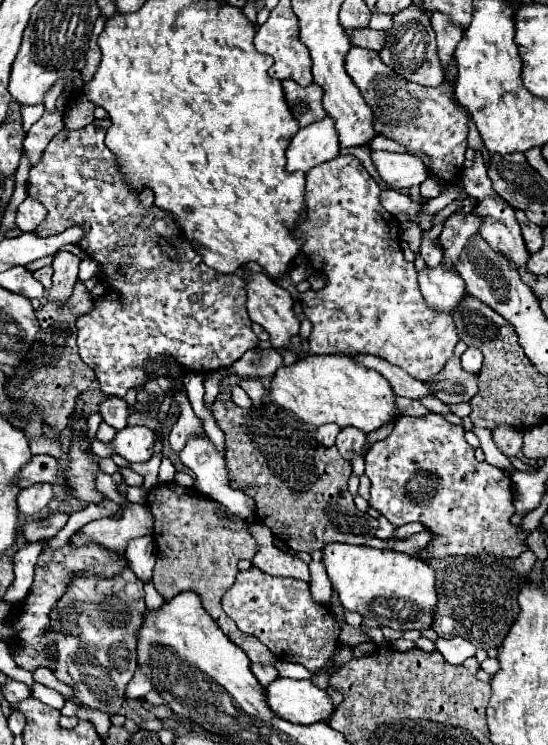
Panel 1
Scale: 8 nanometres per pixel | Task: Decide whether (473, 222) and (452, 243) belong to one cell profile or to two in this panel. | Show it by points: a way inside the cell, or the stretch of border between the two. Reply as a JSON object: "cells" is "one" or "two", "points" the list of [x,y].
{"cells":"one","points":[[463,235]]}

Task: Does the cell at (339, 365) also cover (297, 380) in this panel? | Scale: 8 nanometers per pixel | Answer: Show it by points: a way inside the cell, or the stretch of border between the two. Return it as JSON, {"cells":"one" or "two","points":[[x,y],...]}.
{"cells":"one","points":[[312,382]]}

